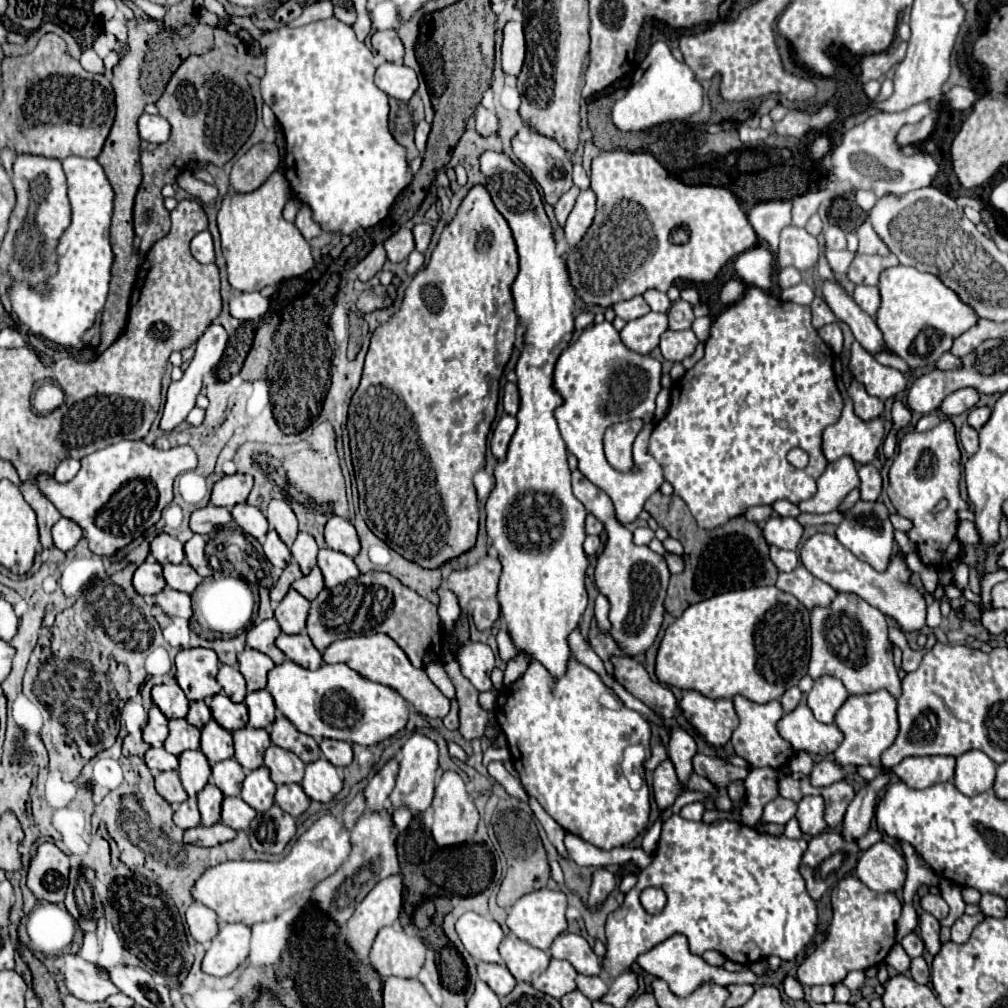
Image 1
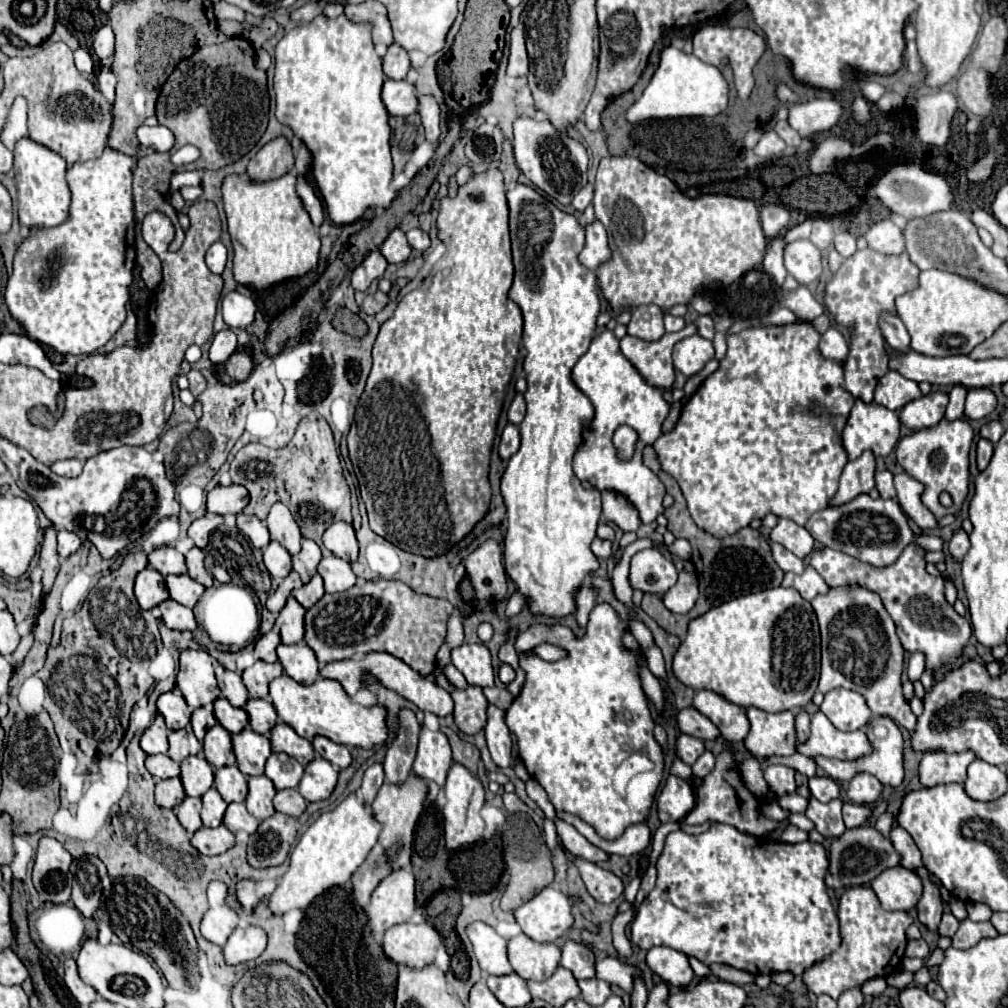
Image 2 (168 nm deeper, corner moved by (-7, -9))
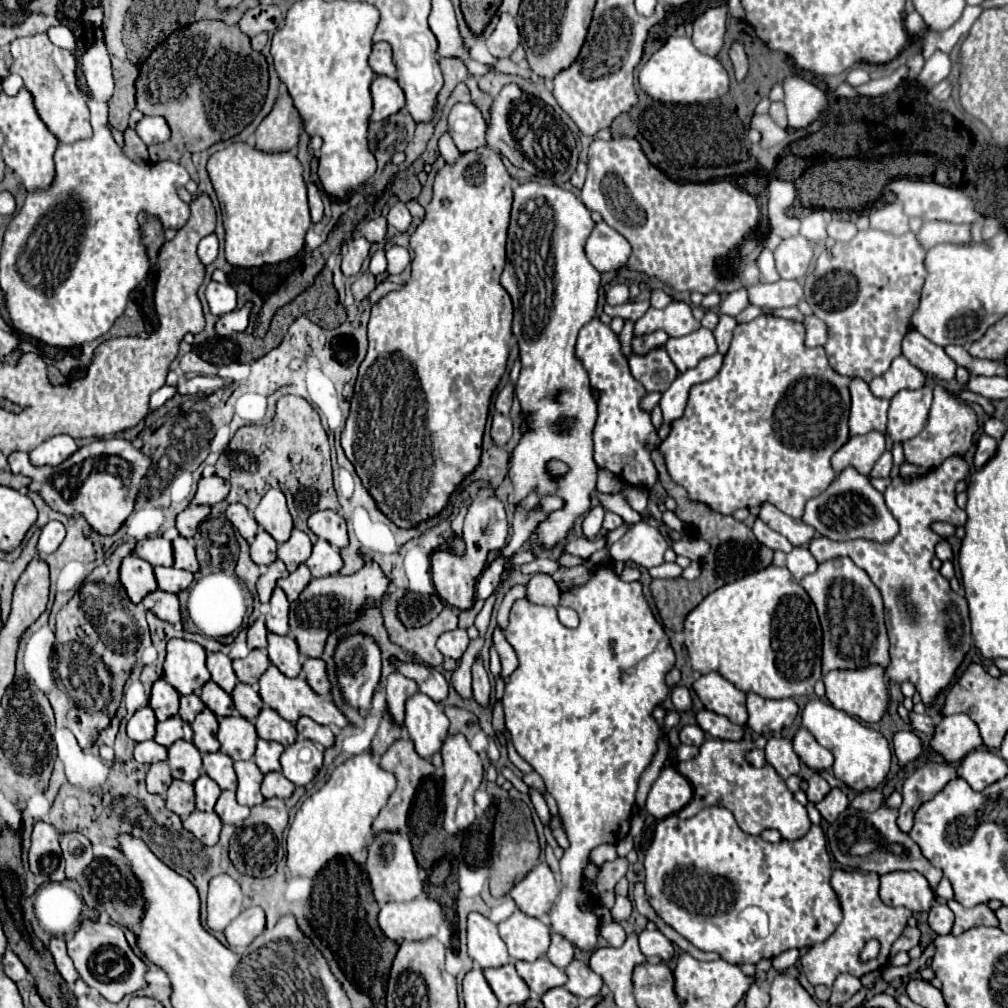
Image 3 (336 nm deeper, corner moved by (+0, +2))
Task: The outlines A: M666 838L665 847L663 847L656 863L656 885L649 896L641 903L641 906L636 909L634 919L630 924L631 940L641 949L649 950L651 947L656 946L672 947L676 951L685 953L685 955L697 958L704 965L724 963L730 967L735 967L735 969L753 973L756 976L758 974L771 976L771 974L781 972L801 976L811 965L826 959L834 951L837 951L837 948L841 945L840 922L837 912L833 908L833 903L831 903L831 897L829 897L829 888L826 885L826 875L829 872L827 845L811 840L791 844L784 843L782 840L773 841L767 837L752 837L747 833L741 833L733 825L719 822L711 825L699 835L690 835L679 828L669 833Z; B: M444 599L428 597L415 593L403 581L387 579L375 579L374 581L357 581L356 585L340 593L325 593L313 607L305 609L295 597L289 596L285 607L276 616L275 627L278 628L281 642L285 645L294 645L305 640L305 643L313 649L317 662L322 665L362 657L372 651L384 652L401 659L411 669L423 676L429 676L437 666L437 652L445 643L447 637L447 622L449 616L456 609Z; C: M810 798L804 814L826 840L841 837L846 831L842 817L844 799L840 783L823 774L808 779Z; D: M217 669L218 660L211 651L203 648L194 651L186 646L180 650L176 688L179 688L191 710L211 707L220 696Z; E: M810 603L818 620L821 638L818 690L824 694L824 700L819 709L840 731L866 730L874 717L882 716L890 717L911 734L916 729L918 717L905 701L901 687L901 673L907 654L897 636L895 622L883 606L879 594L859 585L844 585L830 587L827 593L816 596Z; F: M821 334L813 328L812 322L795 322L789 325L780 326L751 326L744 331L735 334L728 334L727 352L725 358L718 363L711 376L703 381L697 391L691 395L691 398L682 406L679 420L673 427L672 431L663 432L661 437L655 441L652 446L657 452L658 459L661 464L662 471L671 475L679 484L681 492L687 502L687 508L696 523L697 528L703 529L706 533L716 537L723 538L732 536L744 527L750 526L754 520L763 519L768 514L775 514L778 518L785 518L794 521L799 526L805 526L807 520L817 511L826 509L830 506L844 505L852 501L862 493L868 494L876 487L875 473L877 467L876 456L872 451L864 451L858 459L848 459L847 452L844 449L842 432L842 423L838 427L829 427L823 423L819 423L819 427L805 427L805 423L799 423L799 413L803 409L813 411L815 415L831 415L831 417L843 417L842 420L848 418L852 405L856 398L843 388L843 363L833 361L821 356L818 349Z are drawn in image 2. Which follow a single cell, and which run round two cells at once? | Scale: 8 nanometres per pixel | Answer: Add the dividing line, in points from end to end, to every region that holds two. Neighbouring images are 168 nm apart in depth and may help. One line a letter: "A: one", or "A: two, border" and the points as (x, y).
A: one
B: two, border (306, 609), (304, 612), (304, 639)
C: two, border (810, 796), (814, 796), (821, 802), (841, 797)
D: one
E: two, border (823, 693), (839, 686), (850, 688), (858, 692), (865, 699), (874, 716)
F: two, border (850, 460), (842, 468), (838, 477), (836, 491), (829, 501), (830, 505)

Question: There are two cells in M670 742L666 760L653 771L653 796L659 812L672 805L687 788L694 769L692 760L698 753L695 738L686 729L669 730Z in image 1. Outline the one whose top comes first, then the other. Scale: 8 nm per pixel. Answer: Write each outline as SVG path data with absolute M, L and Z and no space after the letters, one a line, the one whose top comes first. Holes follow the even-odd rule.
M679 727L677 730L669 730L669 735L670 742L667 756L672 761L672 765L674 765L679 789L684 791L687 788L690 776L694 773L692 760L698 753L697 743L695 738L682 727Z
M668 758L651 774L653 775L653 796L659 812L672 805L680 794L679 783L672 761Z

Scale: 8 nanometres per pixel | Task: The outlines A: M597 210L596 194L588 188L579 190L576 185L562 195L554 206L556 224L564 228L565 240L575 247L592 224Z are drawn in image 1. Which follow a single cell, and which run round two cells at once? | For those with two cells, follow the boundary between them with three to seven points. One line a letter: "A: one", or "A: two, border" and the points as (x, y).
A: two, border (580, 190), (575, 197), (575, 201), (563, 226)

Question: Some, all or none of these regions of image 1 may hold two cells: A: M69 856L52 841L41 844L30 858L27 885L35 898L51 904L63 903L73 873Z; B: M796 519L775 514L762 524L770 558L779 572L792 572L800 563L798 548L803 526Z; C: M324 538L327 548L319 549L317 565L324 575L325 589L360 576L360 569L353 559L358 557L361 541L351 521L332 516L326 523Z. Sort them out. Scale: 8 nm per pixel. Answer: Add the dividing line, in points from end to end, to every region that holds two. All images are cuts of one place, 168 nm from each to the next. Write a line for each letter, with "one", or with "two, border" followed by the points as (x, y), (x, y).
A: one
B: two, border (769, 546), (775, 545), (783, 549), (797, 551)
C: two, border (327, 547), (341, 551), (353, 558)

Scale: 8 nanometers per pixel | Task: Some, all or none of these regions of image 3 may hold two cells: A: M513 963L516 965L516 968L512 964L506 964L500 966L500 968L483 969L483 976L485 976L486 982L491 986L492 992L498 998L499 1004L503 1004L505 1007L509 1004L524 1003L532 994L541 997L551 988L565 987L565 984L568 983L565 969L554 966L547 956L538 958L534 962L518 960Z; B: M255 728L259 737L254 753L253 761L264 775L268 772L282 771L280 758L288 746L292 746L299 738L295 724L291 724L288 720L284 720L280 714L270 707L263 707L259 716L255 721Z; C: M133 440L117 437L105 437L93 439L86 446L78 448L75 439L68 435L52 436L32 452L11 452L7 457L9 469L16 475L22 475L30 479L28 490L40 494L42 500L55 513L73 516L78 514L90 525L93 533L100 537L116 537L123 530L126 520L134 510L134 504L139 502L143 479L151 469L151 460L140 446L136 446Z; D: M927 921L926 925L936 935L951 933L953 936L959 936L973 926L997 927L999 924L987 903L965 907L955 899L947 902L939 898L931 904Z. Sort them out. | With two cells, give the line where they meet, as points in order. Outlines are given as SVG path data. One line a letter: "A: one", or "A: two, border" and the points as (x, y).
A: two, border (516, 968), (516, 973), (532, 993)
B: two, border (259, 738), (278, 741), (285, 748)
C: two, border (79, 448), (57, 465), (36, 465), (29, 459), (29, 454)
D: two, border (947, 902), (947, 906), (954, 916), (951, 932)

